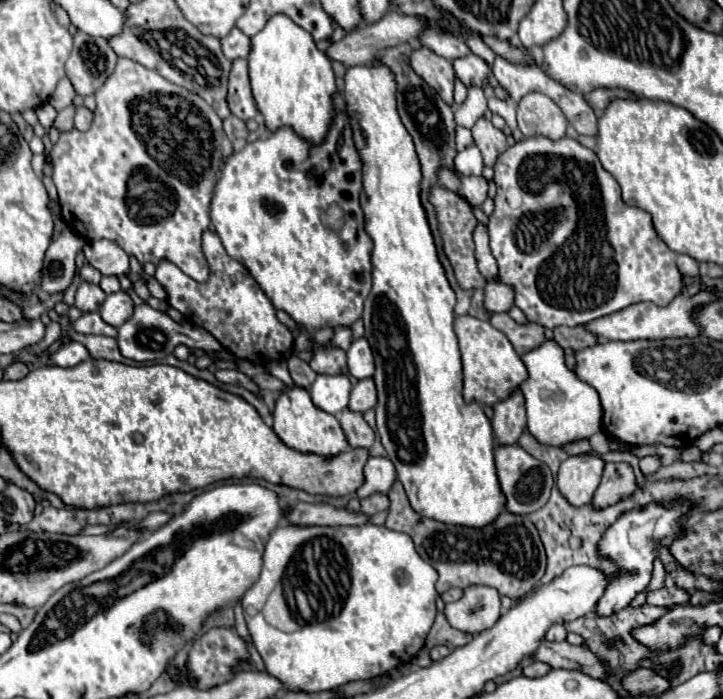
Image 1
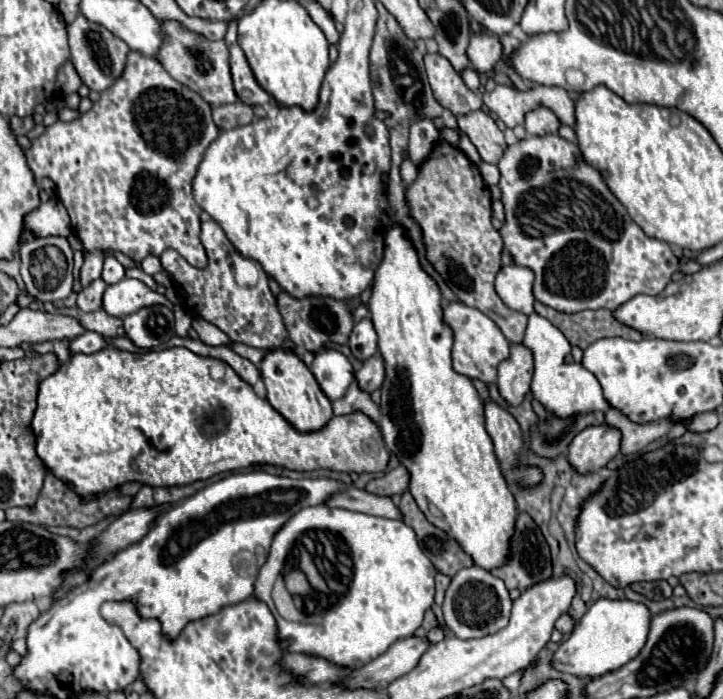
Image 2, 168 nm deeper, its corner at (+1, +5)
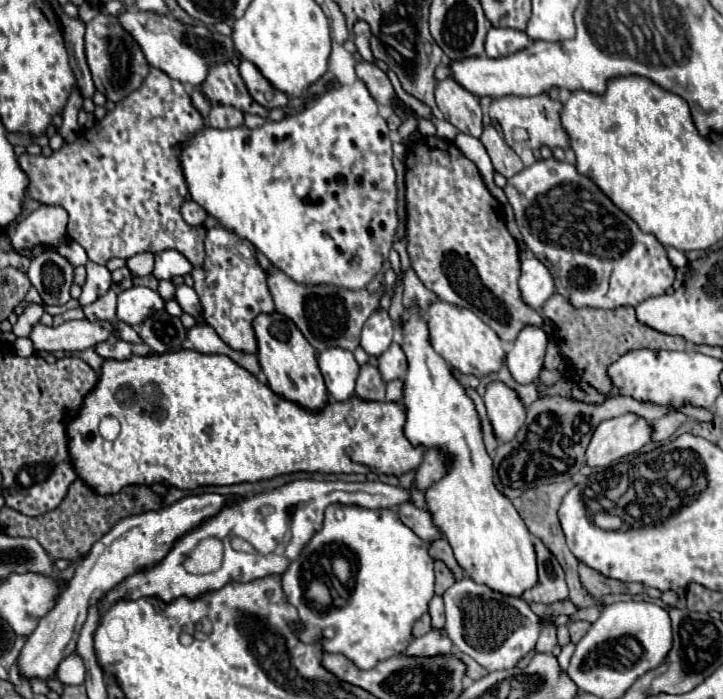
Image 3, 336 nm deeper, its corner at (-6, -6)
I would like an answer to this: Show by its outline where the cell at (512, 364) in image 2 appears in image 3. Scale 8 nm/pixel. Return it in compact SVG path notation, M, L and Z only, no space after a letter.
M525 327L507 349L507 369L519 385L535 383L545 357L547 335L541 327Z

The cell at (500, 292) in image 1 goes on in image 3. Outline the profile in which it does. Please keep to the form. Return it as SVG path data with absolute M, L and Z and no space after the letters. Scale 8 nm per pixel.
M529 257L521 263L519 293L523 303L533 307L533 311L541 311L545 301L555 293L553 277L539 259Z

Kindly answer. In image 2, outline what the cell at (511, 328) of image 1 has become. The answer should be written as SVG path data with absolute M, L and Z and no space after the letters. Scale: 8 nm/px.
M438 140L434 144L432 152L426 156L426 160L418 166L416 180L406 188L406 204L408 204L412 220L422 228L422 242L426 246L426 260L444 278L444 282L456 294L456 298L460 302L464 302L466 306L478 308L492 322L496 322L496 326L502 330L502 334L506 336L508 342L522 342L528 316L508 308L494 290L494 278L502 268L502 262L500 262L502 236L492 226L490 188L482 180L478 166L474 162L470 162L468 156L460 148L456 148L444 140Z

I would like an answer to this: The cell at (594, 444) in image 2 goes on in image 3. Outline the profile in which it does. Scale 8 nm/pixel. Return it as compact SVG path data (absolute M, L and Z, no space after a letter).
M621 415L609 421L603 421L587 447L587 465L589 467L607 467L619 459L639 451L649 443L651 427L645 419L637 415Z

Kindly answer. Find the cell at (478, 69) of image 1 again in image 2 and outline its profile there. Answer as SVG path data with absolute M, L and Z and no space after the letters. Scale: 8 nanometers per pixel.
M488 30L474 32L470 38L468 56L478 72L492 72L494 64L502 58L500 38L494 34L488 34Z

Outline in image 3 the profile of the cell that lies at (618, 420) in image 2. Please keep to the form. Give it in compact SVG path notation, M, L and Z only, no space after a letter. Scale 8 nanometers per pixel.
M671 413L671 415L665 415L657 421L651 423L651 441L653 443L659 443L659 441L665 441L669 439L683 423L687 421L687 417L683 413Z

